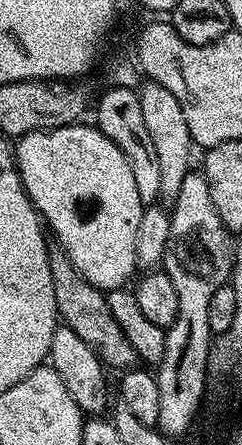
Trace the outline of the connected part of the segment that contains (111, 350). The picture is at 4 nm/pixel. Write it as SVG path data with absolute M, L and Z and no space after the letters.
M58 246L48 247L47 257L49 258L49 274L53 278L53 298L57 302L60 321L66 327L73 330L73 334L85 338L89 346L99 355L100 361L108 369L119 368L118 370L130 370L140 363L137 350L129 346L129 338L117 326L113 314L109 310L109 302L104 289L93 286L69 262L65 250Z

